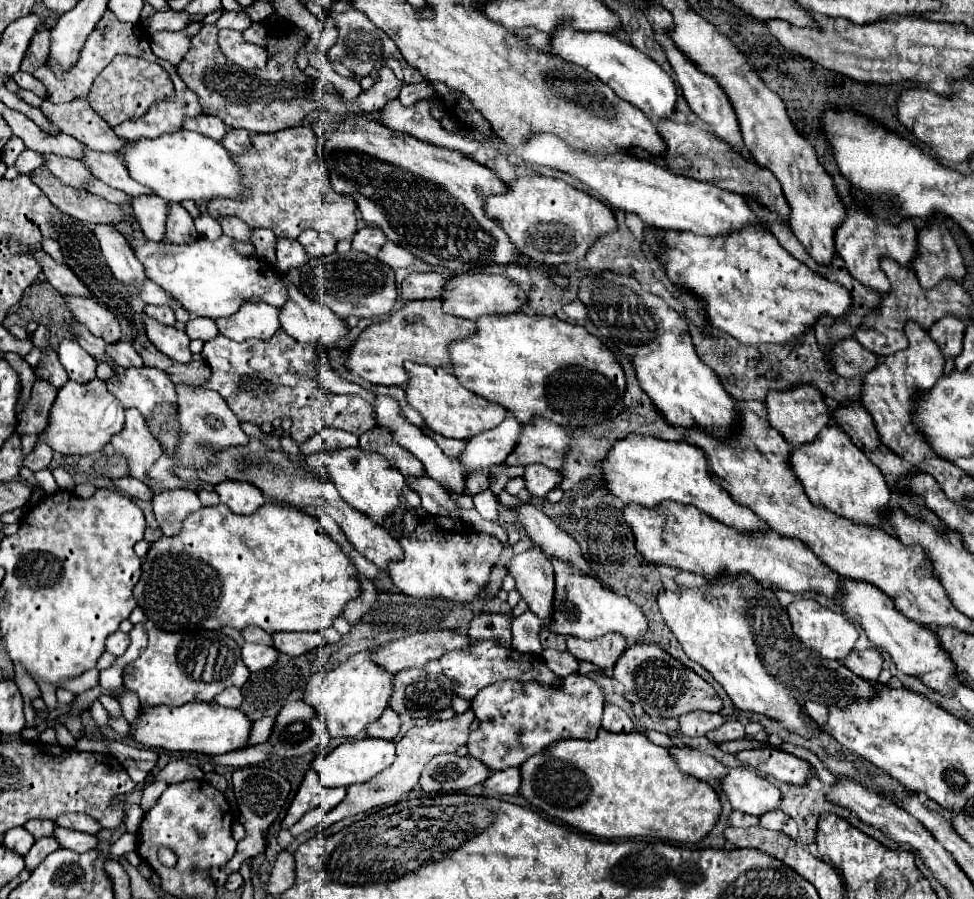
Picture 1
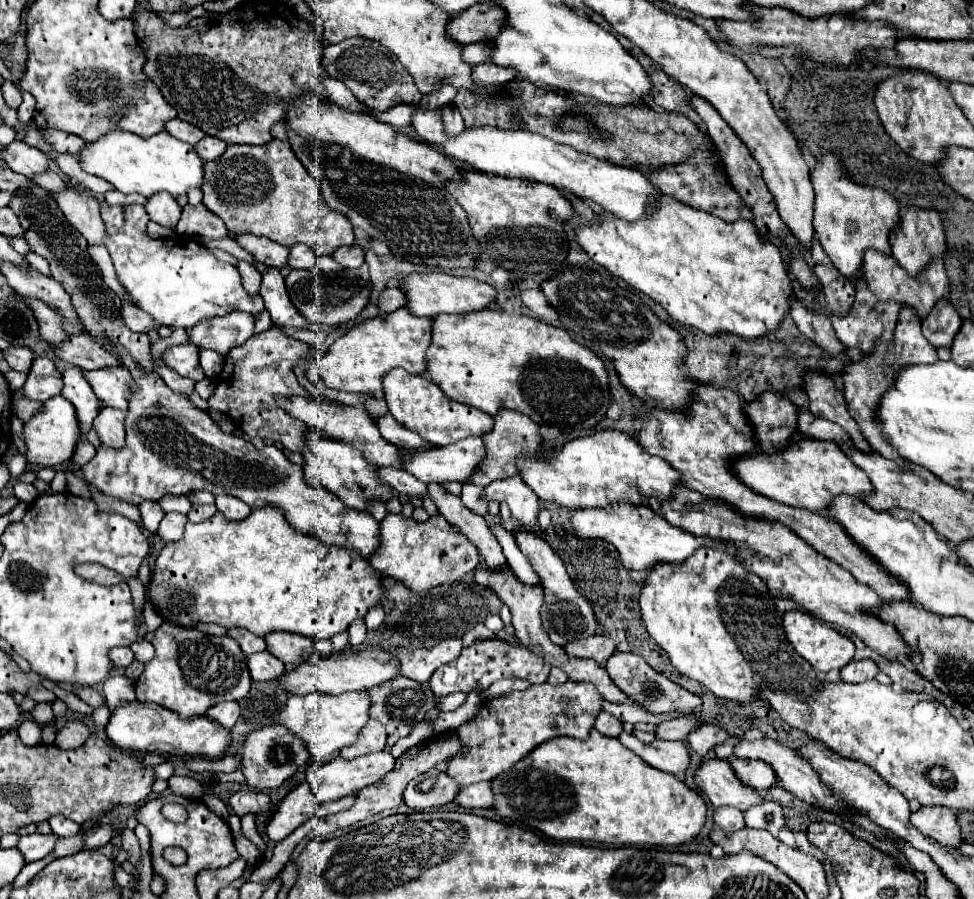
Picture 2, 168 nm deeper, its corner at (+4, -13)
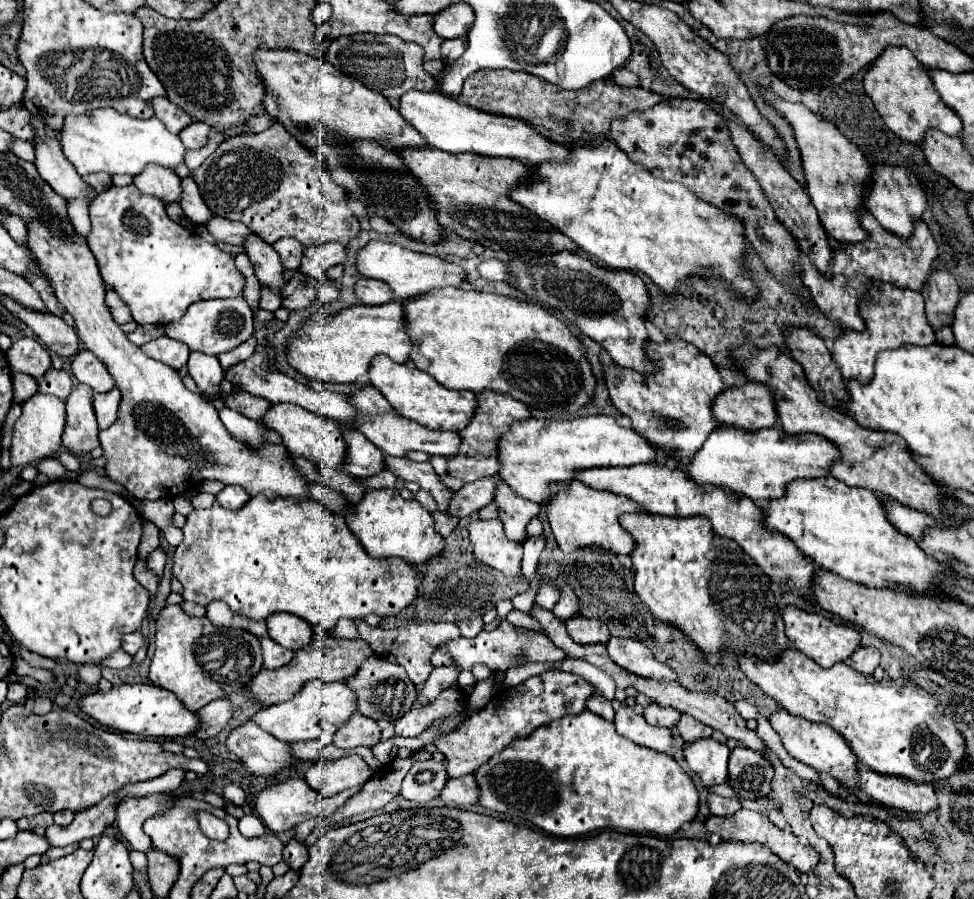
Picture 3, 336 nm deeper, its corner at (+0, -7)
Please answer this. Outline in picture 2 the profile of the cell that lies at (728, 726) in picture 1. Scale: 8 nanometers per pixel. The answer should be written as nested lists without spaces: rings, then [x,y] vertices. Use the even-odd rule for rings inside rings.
[[[702,724],[696,732],[688,736],[688,744],[696,754],[706,756],[710,750],[714,750],[718,744],[724,744],[728,738],[730,734],[724,728],[718,728],[714,724]]]

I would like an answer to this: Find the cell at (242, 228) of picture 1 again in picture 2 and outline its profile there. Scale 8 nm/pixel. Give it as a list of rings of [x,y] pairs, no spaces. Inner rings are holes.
[[[186,206],[182,210],[182,218],[176,226],[176,232],[178,234],[198,234],[198,236],[212,238],[212,240],[228,236],[224,222],[216,214],[210,214],[206,206],[196,206],[196,208]]]

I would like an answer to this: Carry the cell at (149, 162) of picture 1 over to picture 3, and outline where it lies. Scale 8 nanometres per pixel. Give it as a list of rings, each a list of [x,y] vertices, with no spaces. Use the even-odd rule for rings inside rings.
[[[96,108],[86,116],[66,116],[66,126],[62,126],[60,132],[60,144],[64,156],[82,176],[90,172],[136,176],[146,164],[160,164],[174,170],[180,162],[184,162],[186,152],[180,138],[168,132],[158,118],[138,120],[116,112],[114,108]]]

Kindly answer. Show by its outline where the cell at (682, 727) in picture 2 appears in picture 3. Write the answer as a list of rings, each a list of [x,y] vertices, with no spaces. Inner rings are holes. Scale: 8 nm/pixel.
[[[648,704],[644,708],[644,718],[648,724],[652,726],[664,726],[664,728],[670,728],[678,722],[680,718],[680,712],[676,708],[662,708],[660,704]]]

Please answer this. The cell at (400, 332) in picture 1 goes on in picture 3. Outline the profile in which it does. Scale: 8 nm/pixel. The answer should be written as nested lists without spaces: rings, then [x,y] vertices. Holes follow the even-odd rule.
[[[388,302],[380,306],[350,306],[330,318],[310,316],[286,342],[288,364],[310,380],[338,384],[366,382],[368,366],[376,354],[386,354],[394,362],[408,360],[412,342],[404,332],[402,316],[400,302]]]

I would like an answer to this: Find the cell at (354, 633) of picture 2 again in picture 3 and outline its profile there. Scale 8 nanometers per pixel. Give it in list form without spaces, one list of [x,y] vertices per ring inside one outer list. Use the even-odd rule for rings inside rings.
[[[356,622],[360,638],[366,640],[374,652],[392,662],[392,664],[400,664],[406,672],[408,678],[414,682],[416,688],[422,688],[422,684],[428,680],[430,672],[432,672],[432,664],[430,664],[430,656],[438,646],[448,644],[450,640],[460,638],[460,630],[456,624],[452,622],[418,622],[418,624],[408,624],[404,627],[386,629],[380,626],[368,626],[366,622]]]

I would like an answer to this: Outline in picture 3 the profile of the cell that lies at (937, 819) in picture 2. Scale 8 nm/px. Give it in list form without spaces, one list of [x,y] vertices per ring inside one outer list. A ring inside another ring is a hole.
[[[858,764],[858,780],[862,784],[860,790],[884,806],[922,814],[938,808],[932,784],[910,784],[908,780],[894,780],[894,776],[878,776],[864,764]]]

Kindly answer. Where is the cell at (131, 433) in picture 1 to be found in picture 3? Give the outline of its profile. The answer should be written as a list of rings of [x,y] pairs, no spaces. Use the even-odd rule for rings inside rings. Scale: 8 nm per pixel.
[[[112,388],[106,394],[98,394],[92,392],[92,400],[94,400],[94,414],[98,420],[98,426],[104,430],[110,424],[116,422],[116,414],[118,414],[118,406],[120,406],[120,390]]]

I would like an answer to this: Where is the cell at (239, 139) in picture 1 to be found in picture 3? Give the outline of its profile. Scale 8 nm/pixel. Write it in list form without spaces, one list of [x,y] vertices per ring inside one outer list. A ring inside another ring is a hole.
[[[192,122],[190,126],[186,126],[186,130],[178,134],[178,138],[186,148],[202,148],[208,142],[208,132],[210,132],[208,124]]]

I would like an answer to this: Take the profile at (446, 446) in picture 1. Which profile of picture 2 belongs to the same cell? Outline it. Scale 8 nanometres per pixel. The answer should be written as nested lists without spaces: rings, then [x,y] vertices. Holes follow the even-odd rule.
[[[390,414],[378,418],[376,426],[378,426],[380,434],[382,434],[388,442],[392,442],[392,444],[396,444],[396,446],[408,446],[408,448],[414,448],[414,450],[420,450],[420,448],[426,450],[426,446],[430,446],[430,442],[426,442],[422,436],[414,434],[412,430],[406,430],[406,428],[404,428],[400,422],[396,422]]]

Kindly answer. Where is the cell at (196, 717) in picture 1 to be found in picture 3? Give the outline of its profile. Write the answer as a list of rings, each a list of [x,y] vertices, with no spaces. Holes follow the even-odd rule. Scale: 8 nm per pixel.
[[[120,684],[120,686],[112,686],[106,692],[98,690],[92,694],[84,694],[78,700],[78,706],[84,714],[98,720],[102,726],[108,726],[120,732],[142,734],[150,738],[188,736],[198,728],[196,714],[186,710],[172,692],[158,688],[154,684]]]

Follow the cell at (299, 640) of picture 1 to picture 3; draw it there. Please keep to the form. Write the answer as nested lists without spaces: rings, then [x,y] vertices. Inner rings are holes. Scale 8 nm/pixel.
[[[286,612],[272,614],[266,618],[266,624],[268,624],[268,636],[280,646],[286,646],[294,652],[308,646],[310,638],[314,636],[312,626],[294,614]]]

